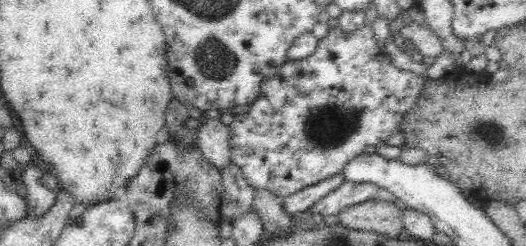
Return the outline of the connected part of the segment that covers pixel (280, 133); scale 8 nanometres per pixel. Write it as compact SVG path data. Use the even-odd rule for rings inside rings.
M367 22L360 30L353 33L343 32L339 26L329 28L327 35L322 39L318 39L317 47L312 54L295 62L287 60L273 77L261 84L259 97L251 104L249 112L235 115L234 121L228 126L230 130L231 160L233 164L241 169L244 180L254 191L265 189L277 197L289 197L289 195L293 195L293 193L297 193L297 191L301 191L309 185L317 185L317 182L325 181L327 177L338 174L343 171L349 162L362 155L365 147L378 147L385 143L389 137L399 132L399 122L403 121L405 113L415 105L427 79L425 79L425 76L417 76L414 72L393 66L389 55L385 51L385 46L379 45L371 26L372 24Z

